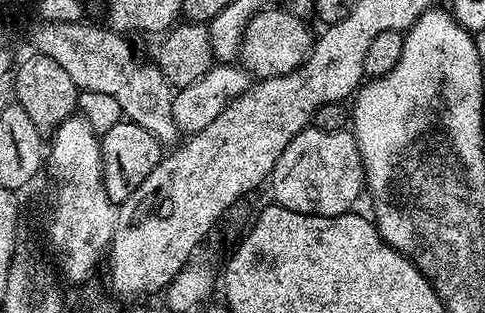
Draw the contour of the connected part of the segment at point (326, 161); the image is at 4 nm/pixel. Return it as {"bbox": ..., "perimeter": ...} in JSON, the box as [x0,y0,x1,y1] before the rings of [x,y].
{"bbox":[270,125,365,217],"perimeter":[[[309,125],[286,149],[282,149],[282,157],[274,165],[270,176],[272,195],[279,206],[294,209],[294,213],[334,217],[346,215],[365,190],[364,166],[358,153],[356,138],[351,130],[336,132],[320,131]]]}

